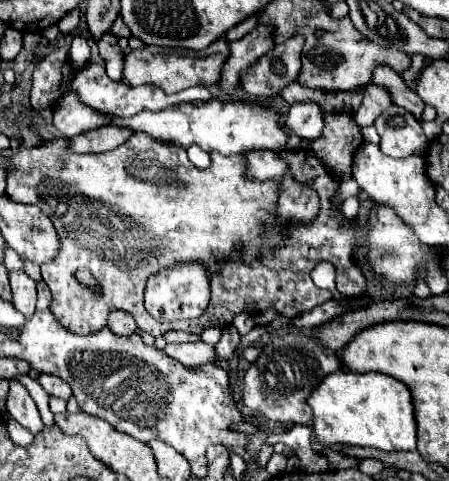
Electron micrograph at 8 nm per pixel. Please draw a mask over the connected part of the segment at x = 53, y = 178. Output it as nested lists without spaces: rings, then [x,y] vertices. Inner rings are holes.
[[[134,132],[126,144],[106,154],[68,152],[66,138],[60,138],[54,142],[46,142],[40,148],[28,148],[10,156],[8,160],[12,162],[12,166],[16,166],[16,170],[8,172],[6,194],[14,202],[40,204],[42,212],[50,216],[58,232],[58,254],[52,264],[44,264],[40,268],[42,278],[52,292],[50,310],[56,320],[72,334],[92,334],[106,326],[108,314],[112,310],[124,310],[134,316],[136,326],[142,332],[158,338],[168,330],[202,334],[202,330],[206,328],[226,328],[232,324],[232,318],[236,314],[246,312],[250,316],[256,316],[266,308],[274,308],[282,316],[296,318],[302,312],[310,312],[312,308],[332,298],[328,290],[320,290],[310,278],[310,272],[318,262],[330,262],[336,268],[336,290],[340,294],[366,294],[368,280],[362,276],[362,270],[352,258],[356,248],[356,224],[352,220],[346,220],[340,208],[332,208],[332,198],[338,194],[340,180],[332,178],[332,174],[328,174],[324,164],[320,164],[320,160],[312,156],[310,150],[284,150],[280,152],[280,158],[288,164],[288,170],[298,184],[318,194],[320,212],[314,220],[282,226],[282,220],[276,212],[276,204],[282,192],[280,182],[248,178],[244,156],[220,156],[218,152],[214,152],[210,154],[212,164],[206,170],[198,170],[188,160],[184,148],[156,140],[144,132]],[[186,260],[208,262],[208,270],[212,272],[208,320],[196,320],[196,330],[188,330],[188,324],[184,322],[156,322],[144,308],[144,288],[148,276],[166,266]],[[78,268],[88,268],[98,278],[102,286],[102,296],[74,296],[74,272]]]

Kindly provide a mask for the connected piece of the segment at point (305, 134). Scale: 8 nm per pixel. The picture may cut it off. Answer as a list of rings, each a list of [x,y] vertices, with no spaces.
[[[312,100],[294,102],[286,116],[286,126],[302,140],[314,140],[324,128],[324,110]]]

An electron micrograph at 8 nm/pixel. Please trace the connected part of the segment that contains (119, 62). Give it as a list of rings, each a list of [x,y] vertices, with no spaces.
[[[106,32],[100,36],[98,44],[98,52],[100,56],[106,60],[106,74],[112,80],[122,80],[122,68],[124,68],[124,54],[118,46],[118,40],[114,34]]]

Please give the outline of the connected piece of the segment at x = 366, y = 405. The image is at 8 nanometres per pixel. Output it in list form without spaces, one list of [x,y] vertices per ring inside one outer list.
[[[332,372],[308,396],[312,408],[312,428],[320,444],[372,446],[384,452],[416,450],[416,420],[410,390],[400,380],[386,374]]]

